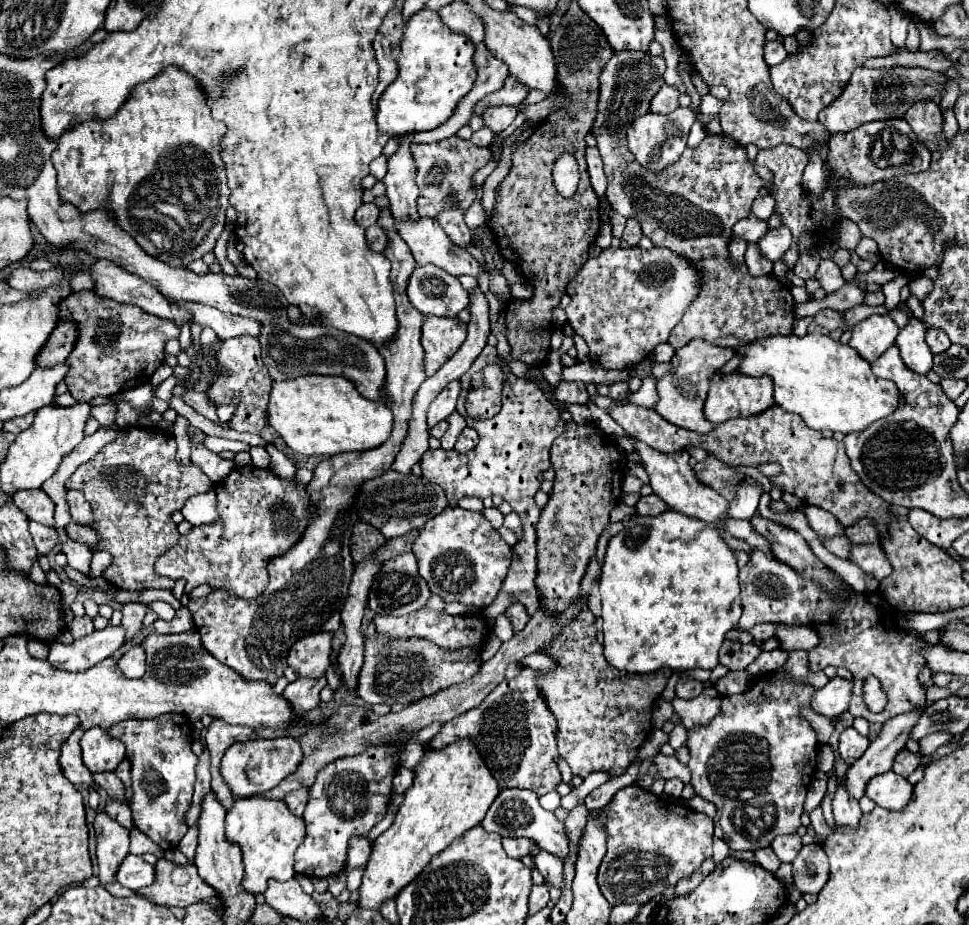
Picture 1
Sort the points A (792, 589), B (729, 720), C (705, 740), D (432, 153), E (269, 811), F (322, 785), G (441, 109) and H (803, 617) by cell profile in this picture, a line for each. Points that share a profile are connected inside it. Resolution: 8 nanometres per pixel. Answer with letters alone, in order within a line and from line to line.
A H
B C
D
E
F
G

